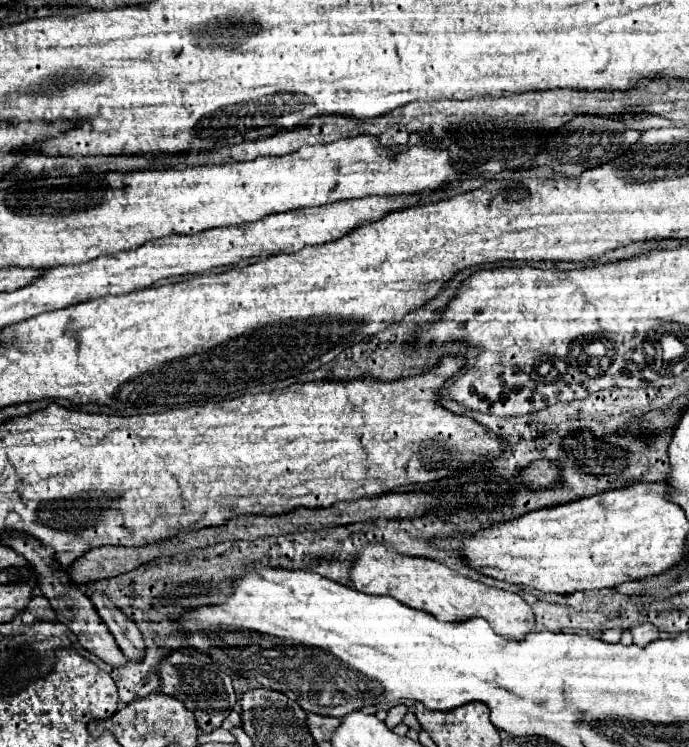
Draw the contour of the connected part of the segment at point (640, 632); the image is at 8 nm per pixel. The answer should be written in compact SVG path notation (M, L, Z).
M647 622L647 624L631 626L629 632L633 634L633 642L635 642L637 646L645 646L645 644L649 644L649 642L661 638L661 632L659 632L653 624L649 624L649 622Z

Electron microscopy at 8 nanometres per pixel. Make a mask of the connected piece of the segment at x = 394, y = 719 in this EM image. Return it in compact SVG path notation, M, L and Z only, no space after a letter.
M397 704L397 706L393 706L391 710L389 710L389 714L387 714L387 718L385 718L385 724L393 730L401 720L403 720L403 716L409 712L409 708L405 706L405 704Z

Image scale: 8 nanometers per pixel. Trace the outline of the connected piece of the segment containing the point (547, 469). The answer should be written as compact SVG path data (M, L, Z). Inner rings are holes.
M539 460L537 464L531 464L521 472L521 482L525 482L529 488L545 488L557 482L559 478L559 466L547 460Z

